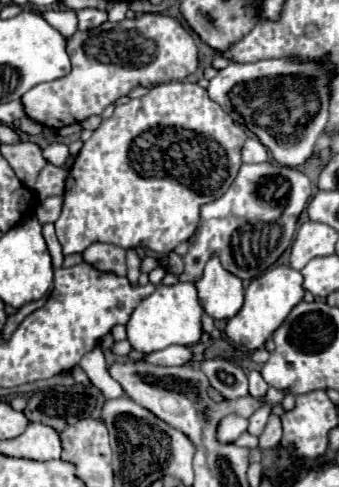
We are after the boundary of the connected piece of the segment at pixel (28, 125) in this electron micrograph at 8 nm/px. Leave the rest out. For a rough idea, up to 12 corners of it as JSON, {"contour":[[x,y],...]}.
{"contour":[[20,119],[20,131],[26,135],[38,135],[42,125],[28,119]]}

